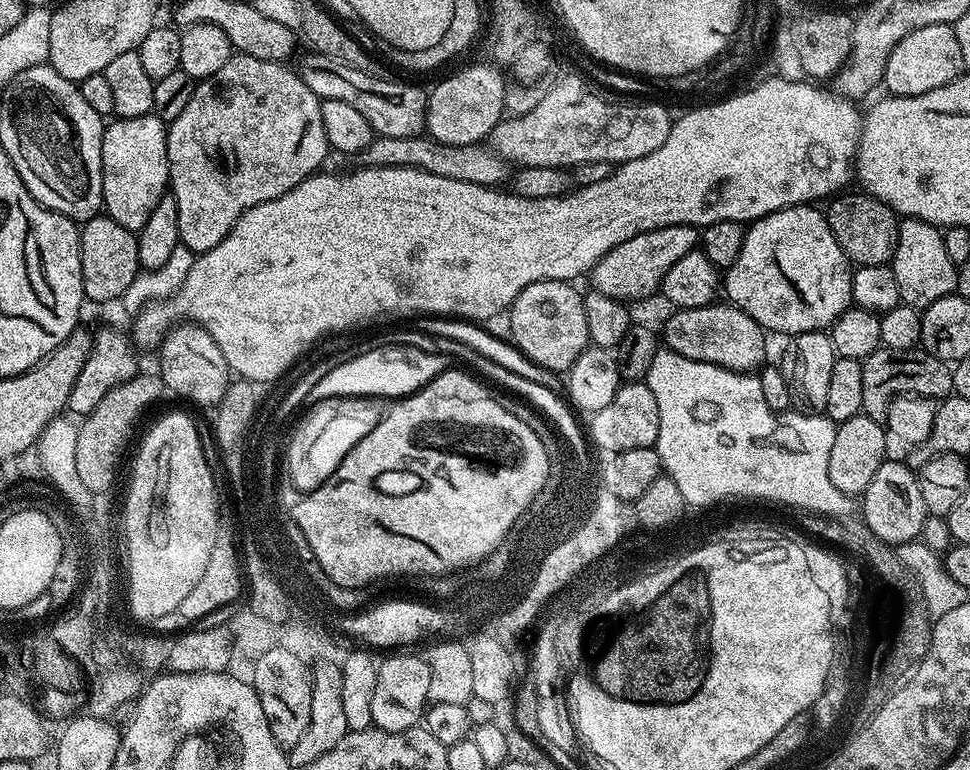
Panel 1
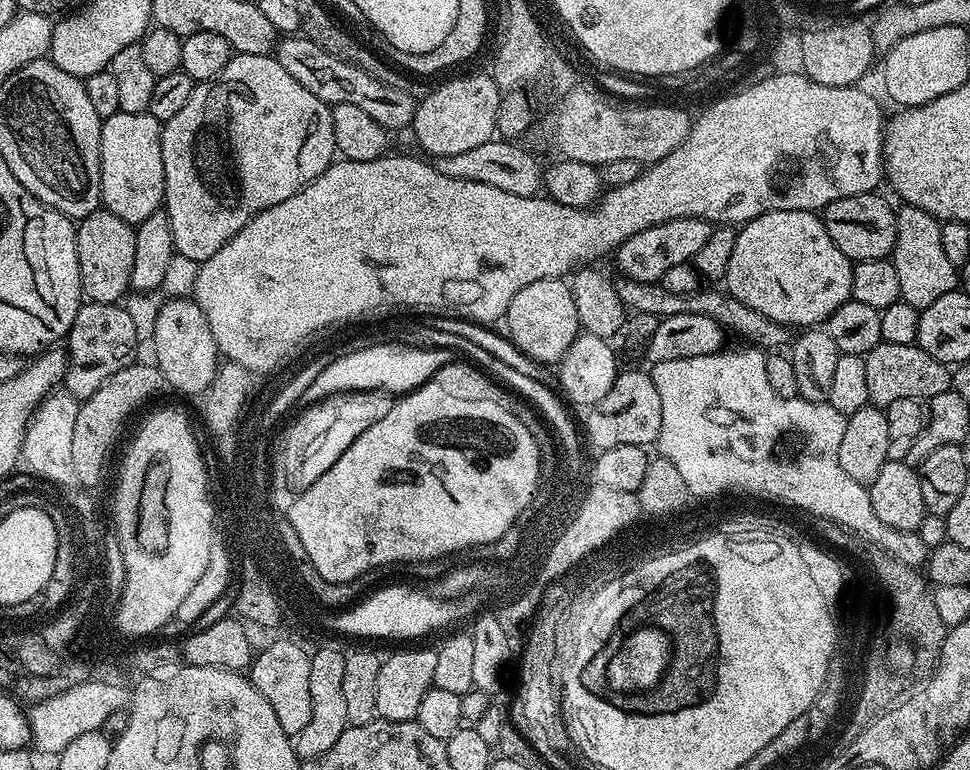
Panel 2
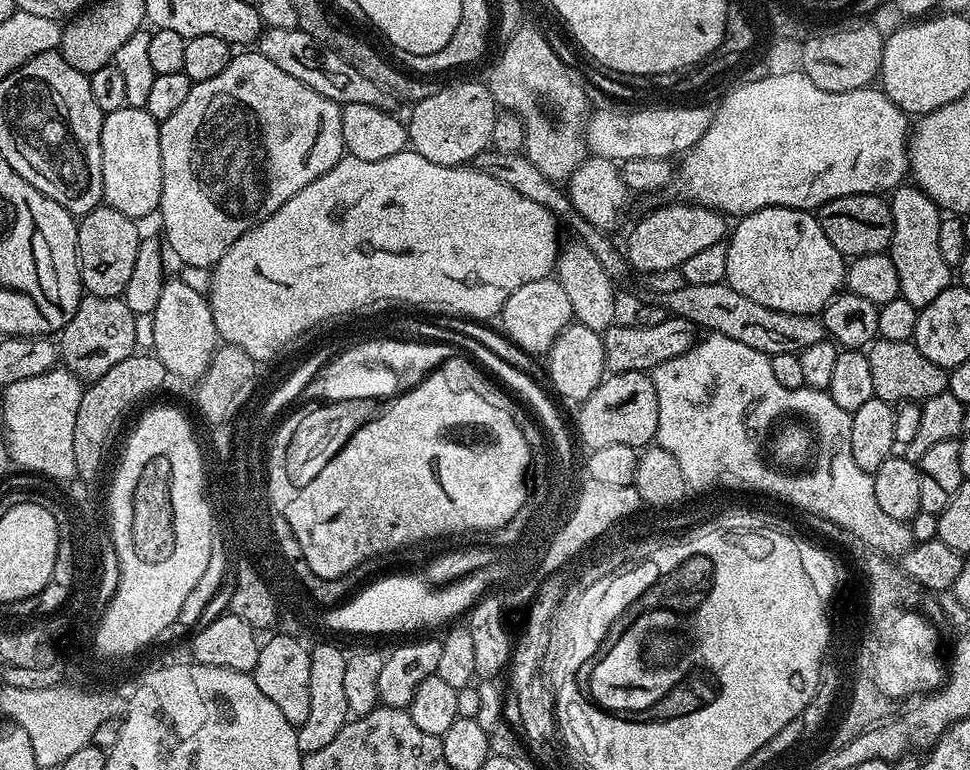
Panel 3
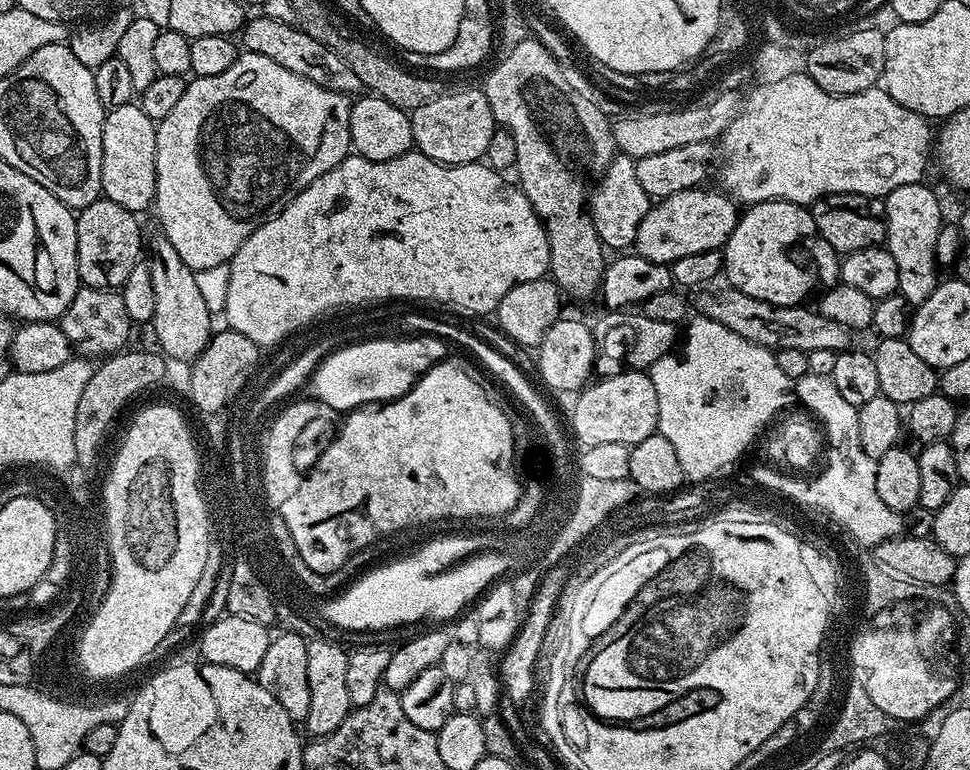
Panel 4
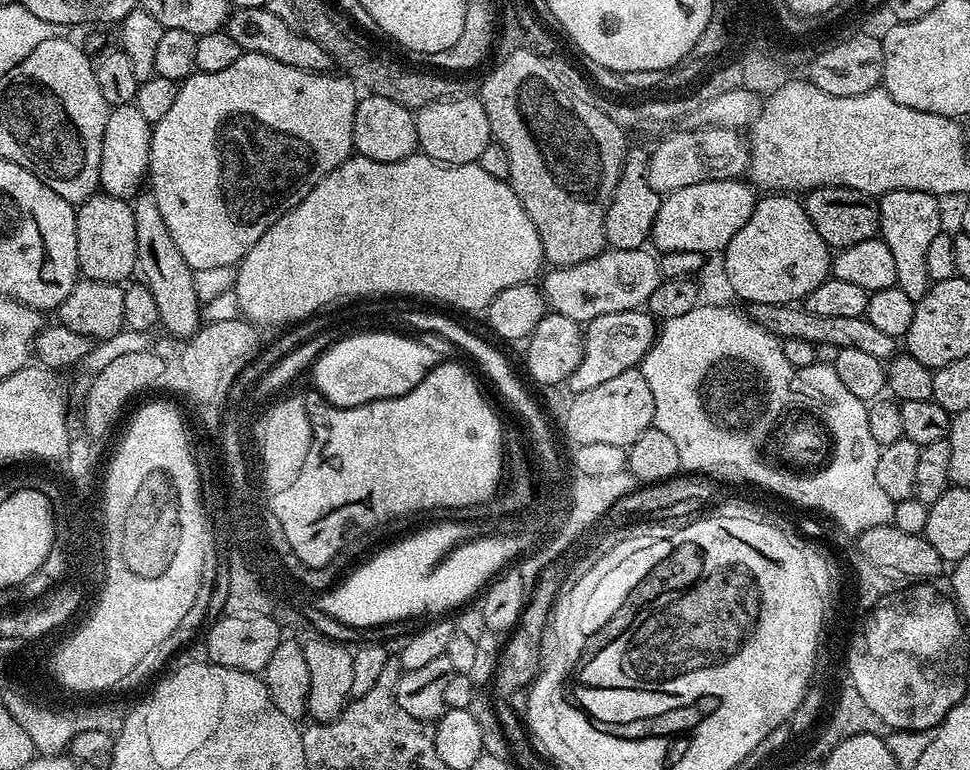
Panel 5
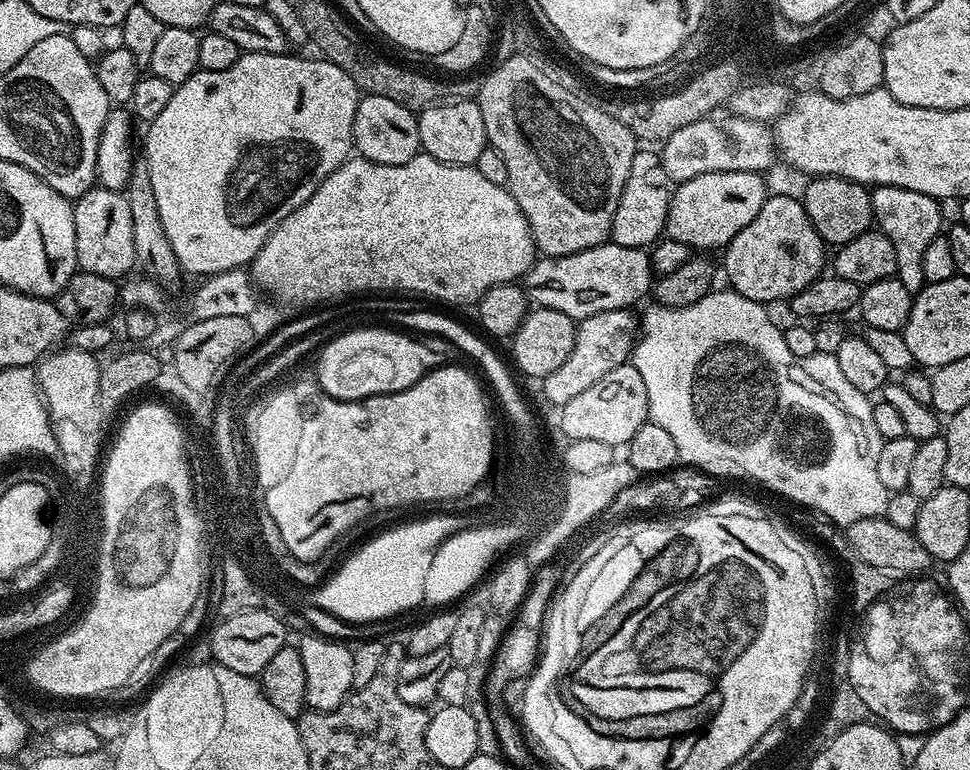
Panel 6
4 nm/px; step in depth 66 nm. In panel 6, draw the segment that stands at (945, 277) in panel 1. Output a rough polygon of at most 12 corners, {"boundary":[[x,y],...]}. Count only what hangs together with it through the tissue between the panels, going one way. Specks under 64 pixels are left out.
{"boundary":[[871,189],[875,227],[898,258],[895,279],[924,287],[922,257],[941,235],[941,201]]}

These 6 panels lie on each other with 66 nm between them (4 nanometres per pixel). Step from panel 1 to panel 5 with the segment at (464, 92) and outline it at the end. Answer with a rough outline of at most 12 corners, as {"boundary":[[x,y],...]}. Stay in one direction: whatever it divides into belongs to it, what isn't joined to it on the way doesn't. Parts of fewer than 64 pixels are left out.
{"boundary":[[475,95],[419,109],[416,143],[439,164],[475,164],[493,139]]}

